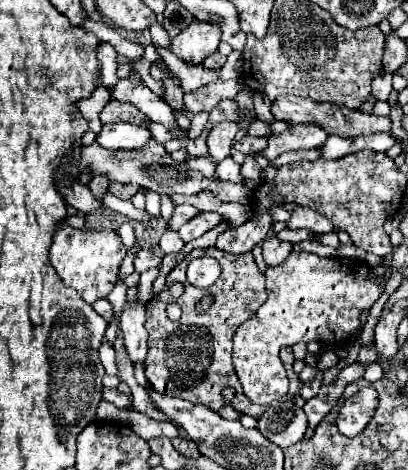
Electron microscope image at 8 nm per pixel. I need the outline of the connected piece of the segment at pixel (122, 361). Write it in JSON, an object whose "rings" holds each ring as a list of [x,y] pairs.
{"rings":[[[118,337],[118,339],[114,341],[114,349],[116,349],[116,365],[118,365],[118,377],[120,377],[120,381],[124,381],[124,383],[130,385],[132,395],[142,393],[144,389],[142,389],[142,387],[136,383],[136,379],[134,379],[134,367],[132,367],[132,361],[130,361],[126,349],[124,349],[122,337]]]}

